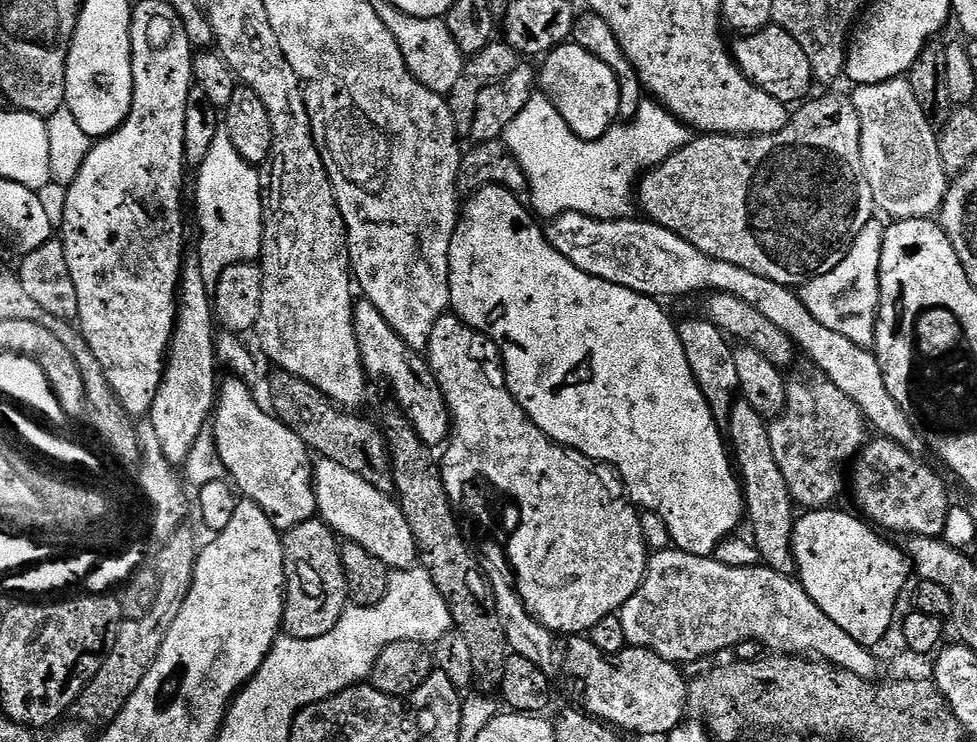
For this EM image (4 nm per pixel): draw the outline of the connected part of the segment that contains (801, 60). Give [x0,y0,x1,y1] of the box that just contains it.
[730,23,814,105]

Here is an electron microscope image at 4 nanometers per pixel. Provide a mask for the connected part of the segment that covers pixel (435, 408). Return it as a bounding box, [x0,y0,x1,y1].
[352,299,450,449]

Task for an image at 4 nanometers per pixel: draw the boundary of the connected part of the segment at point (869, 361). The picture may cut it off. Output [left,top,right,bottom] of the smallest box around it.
[546,212,926,454]

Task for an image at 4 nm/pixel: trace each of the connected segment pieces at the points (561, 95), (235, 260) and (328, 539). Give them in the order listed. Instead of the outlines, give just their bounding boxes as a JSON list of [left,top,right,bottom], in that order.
[[538,42,621,140],[196,130,264,289],[283,518,349,640]]

